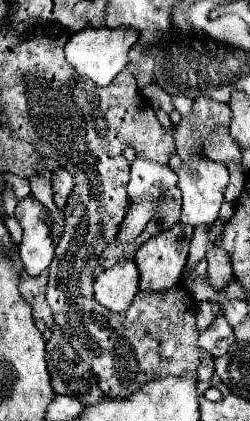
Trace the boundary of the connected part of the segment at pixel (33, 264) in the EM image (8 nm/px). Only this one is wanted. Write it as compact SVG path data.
M26 196L18 202L16 218L22 226L22 242L18 244L22 264L30 276L38 276L54 258L49 219L34 196Z

